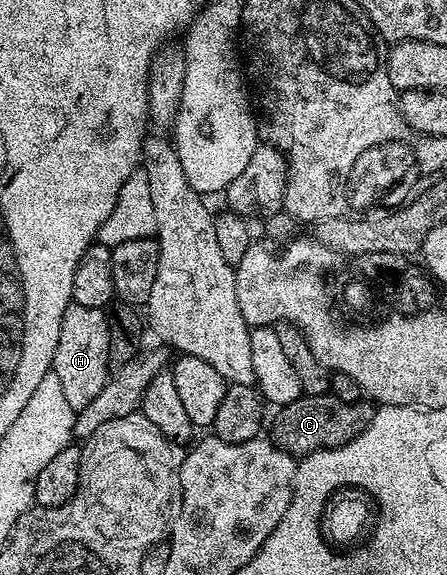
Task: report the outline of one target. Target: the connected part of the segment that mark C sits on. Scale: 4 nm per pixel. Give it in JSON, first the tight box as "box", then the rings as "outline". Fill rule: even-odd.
{"box":[272,393,375,457],"outline":[[[329,393],[325,395],[302,394],[296,401],[292,401],[277,412],[272,442],[281,451],[287,451],[295,457],[305,457],[317,451],[327,451],[344,445],[360,433],[364,433],[364,429],[368,429],[372,421],[375,410],[375,404],[370,401],[345,403]]]}

